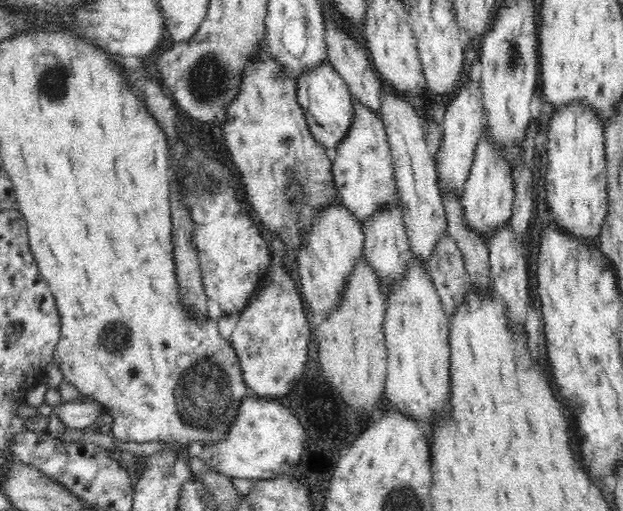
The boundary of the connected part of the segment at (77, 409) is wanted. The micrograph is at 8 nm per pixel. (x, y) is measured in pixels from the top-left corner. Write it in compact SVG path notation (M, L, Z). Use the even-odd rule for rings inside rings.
M84 397L82 399L64 402L59 406L58 417L67 427L74 429L88 428L98 421L105 411L96 400Z

